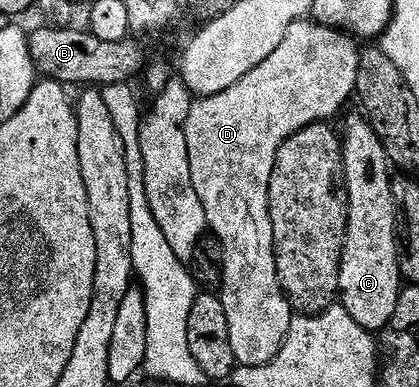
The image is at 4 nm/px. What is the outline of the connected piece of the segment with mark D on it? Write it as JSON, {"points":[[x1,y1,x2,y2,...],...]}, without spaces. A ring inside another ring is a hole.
{"points":[[309,18,297,20,291,26,287,26,287,34,283,38,283,42,279,42,275,54,271,54,271,58,259,62,259,66,255,66,255,70,251,70,251,74,239,78,239,82,235,82,235,86,231,86,219,94,194,99,189,106,184,128,187,138,187,158,190,159,191,179,194,182,196,193,199,194,199,200,203,204,203,210,206,211,208,231,217,237,217,241,221,243,225,251,225,277,221,279,219,295,223,302,223,310,227,310,227,330,231,330,231,350,235,354,240,367,254,368,271,362,271,358,275,358,275,354,279,354,279,350,287,338,287,330,291,330,291,322,295,315,277,277,277,251,273,248,273,227,269,213,269,183,271,182,277,152,287,142,287,138,291,138,299,130,303,130,312,124,332,121,334,119,332,116,348,102,349,96,351,100,357,90,359,56,359,44,354,37,338,32,336,28,323,26]]}

